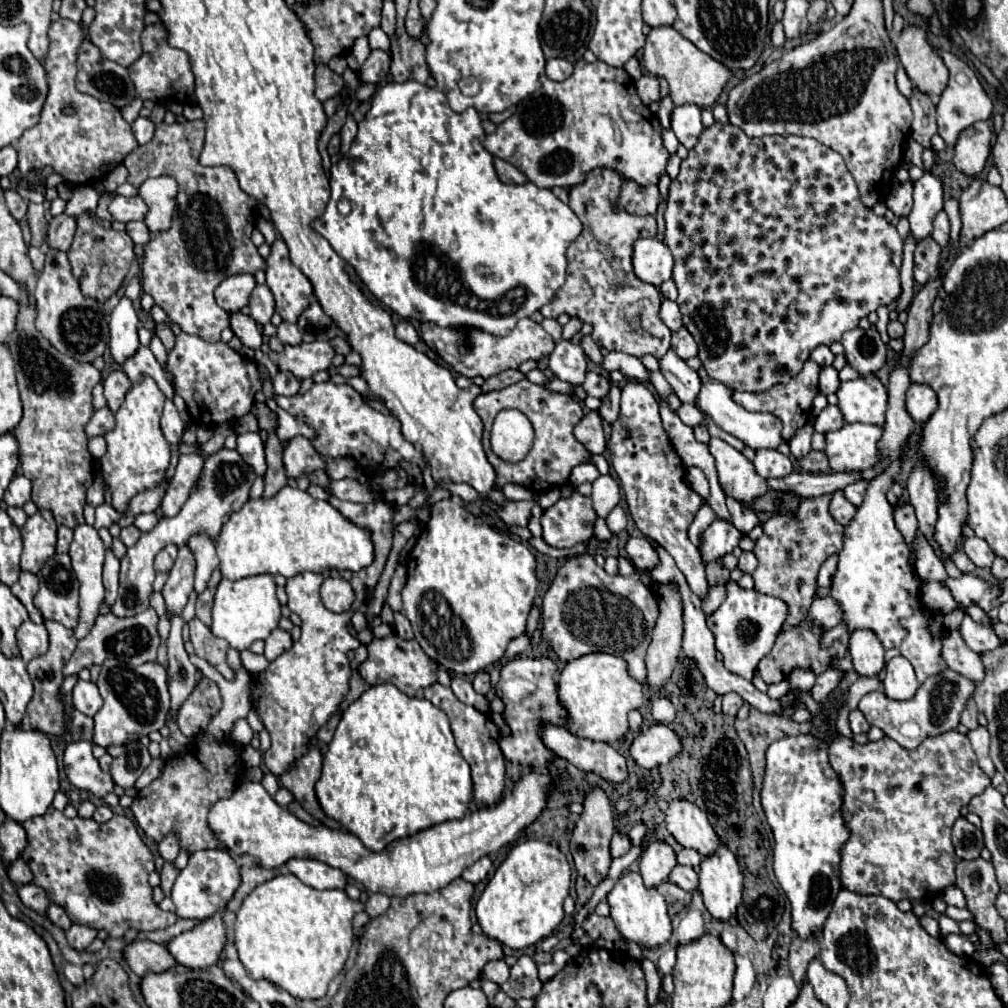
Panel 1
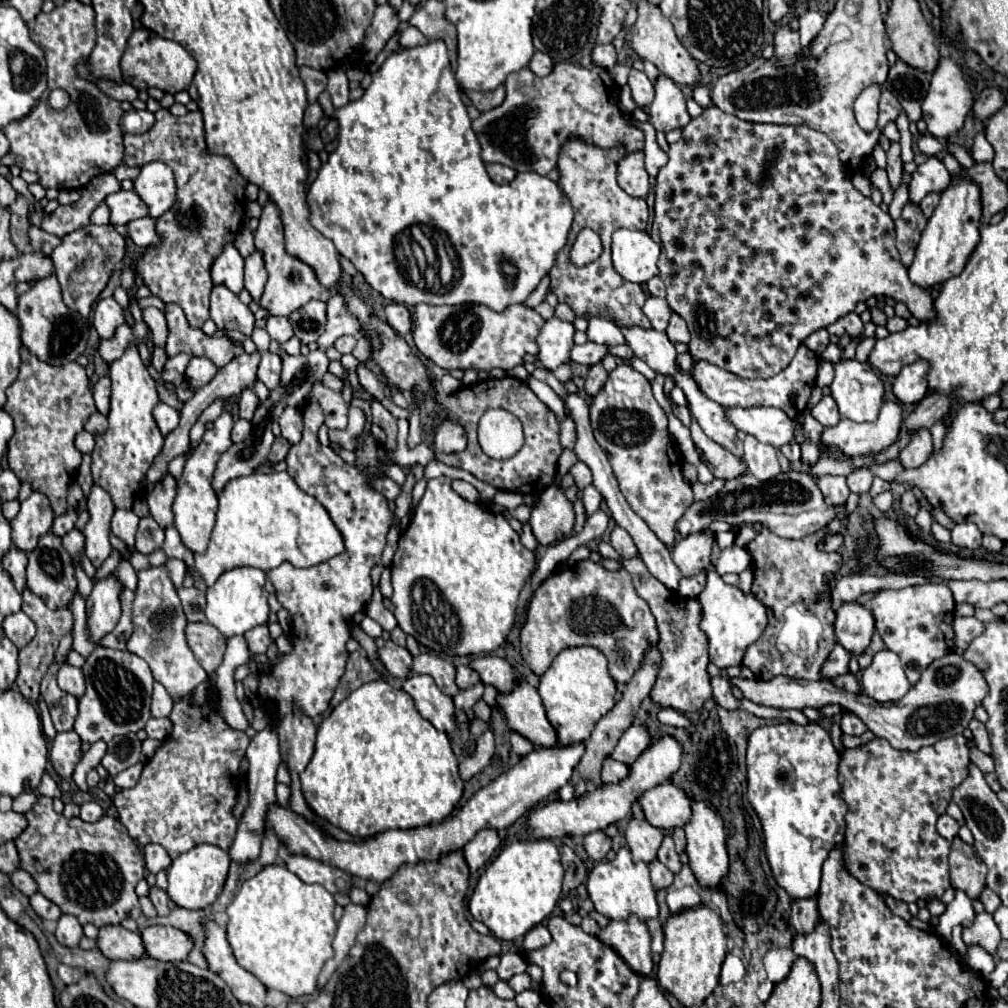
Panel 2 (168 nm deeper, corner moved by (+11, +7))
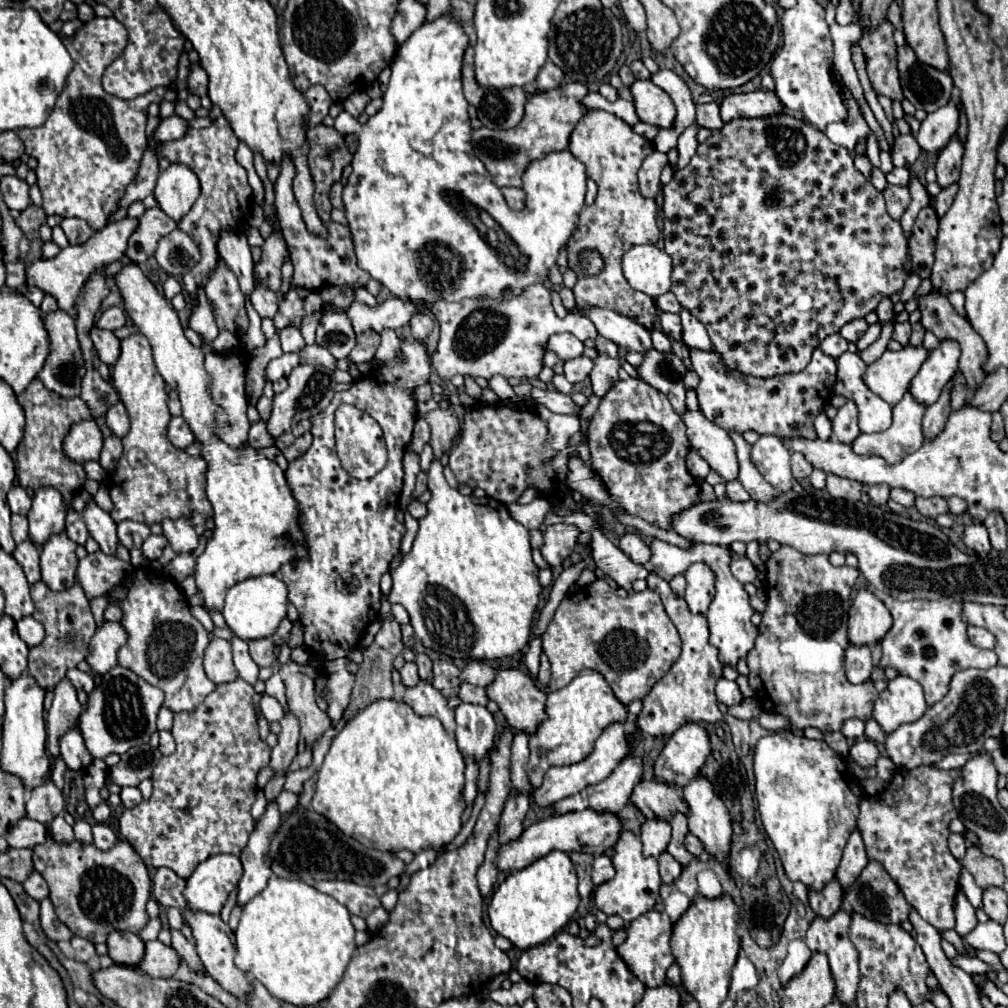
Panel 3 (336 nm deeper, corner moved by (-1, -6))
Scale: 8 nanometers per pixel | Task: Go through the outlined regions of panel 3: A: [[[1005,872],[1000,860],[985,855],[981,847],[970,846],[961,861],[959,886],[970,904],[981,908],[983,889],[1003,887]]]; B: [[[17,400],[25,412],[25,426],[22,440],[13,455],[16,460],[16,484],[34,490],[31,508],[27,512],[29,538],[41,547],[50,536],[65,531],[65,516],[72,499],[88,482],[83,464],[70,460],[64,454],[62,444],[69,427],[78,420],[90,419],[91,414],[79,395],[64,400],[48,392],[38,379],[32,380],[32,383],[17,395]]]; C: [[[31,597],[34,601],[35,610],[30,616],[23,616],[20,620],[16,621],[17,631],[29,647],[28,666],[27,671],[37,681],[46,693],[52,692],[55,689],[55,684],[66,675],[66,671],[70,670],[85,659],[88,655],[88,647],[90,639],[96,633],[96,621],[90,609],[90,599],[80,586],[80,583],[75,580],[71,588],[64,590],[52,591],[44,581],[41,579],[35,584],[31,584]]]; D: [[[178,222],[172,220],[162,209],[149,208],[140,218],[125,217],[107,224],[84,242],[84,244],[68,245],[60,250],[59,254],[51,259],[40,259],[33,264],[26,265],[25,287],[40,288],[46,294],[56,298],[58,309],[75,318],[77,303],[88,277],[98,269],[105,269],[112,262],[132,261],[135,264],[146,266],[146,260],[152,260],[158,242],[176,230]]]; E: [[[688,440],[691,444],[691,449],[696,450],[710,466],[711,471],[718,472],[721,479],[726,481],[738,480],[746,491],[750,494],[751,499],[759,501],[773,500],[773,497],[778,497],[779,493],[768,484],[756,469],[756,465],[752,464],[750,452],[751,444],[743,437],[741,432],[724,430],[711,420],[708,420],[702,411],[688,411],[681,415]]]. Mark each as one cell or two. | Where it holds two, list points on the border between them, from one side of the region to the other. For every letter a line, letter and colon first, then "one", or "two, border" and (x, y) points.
A: two, border (961, 867), (964, 867), (983, 888)
B: two, border (34, 491), (42, 485), (50, 485), (62, 496), (63, 501), (69, 505)
C: two, border (31, 616), (43, 625), (44, 635), (39, 643), (29, 649)
D: two, border (139, 218), (136, 229), (127, 241), (124, 255), (126, 259)
E: two, border (729, 431), (738, 463), (737, 478)

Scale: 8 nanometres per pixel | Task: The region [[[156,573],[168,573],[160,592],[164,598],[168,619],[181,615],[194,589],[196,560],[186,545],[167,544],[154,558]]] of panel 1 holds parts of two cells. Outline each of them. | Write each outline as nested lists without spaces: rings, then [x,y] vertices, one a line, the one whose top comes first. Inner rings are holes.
[[[167,544],[167,546],[161,548],[161,550],[159,550],[159,553],[156,554],[154,558],[154,570],[156,571],[156,573],[170,572],[171,568],[174,566],[177,556],[178,546]]]
[[[186,545],[178,547],[178,556],[174,566],[168,572],[165,585],[160,592],[164,598],[168,619],[181,615],[194,589],[196,560]]]

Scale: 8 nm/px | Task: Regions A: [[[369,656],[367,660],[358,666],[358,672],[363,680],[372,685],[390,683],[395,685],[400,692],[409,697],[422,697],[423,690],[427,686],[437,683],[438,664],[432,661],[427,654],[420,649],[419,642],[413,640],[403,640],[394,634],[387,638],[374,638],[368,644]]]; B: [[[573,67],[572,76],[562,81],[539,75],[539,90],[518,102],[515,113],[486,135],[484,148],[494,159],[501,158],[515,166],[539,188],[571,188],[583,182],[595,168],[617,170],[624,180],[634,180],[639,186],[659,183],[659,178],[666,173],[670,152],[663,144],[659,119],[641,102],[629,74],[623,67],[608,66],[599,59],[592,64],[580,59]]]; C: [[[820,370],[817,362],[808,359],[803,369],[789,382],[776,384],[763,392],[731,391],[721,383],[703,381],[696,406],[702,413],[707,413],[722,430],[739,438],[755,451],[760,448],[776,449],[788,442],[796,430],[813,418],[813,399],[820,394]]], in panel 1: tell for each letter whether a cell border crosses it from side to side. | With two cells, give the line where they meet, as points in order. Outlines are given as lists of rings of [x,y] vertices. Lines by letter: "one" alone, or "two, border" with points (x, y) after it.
A: one
B: one
C: two, border (732, 391), (731, 398), (745, 409), (774, 414), (782, 423), (781, 434), (787, 441)

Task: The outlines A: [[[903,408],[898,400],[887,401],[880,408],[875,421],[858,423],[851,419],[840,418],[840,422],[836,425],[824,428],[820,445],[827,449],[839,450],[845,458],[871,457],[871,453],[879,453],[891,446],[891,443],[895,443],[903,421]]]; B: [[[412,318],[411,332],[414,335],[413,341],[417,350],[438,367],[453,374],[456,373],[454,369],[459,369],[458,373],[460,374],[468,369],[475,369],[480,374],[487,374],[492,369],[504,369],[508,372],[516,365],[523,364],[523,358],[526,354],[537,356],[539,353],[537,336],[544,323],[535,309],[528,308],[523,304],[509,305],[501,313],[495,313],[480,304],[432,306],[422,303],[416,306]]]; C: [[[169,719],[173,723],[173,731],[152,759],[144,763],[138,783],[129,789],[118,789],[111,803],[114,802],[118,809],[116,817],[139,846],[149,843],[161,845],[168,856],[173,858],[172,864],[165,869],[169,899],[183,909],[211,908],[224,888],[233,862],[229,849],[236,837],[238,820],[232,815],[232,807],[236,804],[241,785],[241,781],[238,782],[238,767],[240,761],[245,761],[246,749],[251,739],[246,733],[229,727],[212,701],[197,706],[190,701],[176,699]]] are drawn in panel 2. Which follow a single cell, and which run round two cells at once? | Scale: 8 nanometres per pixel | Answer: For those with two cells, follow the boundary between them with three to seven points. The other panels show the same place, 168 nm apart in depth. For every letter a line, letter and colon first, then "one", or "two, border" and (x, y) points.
A: one
B: one
C: two, border (228, 850), (223, 850), (215, 844), (202, 842), (173, 858)

